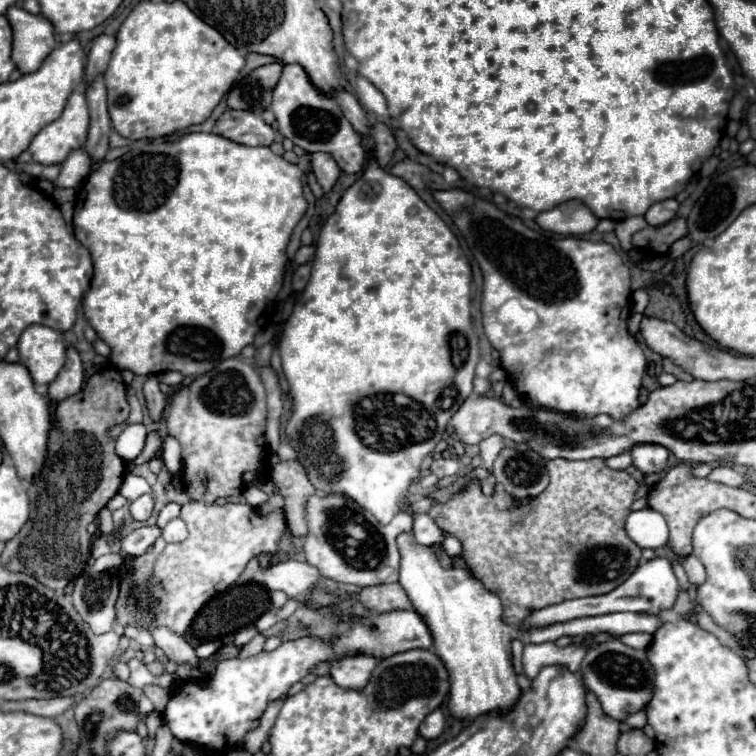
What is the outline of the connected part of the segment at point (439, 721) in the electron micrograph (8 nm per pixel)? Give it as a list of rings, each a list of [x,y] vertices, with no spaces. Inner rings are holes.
[[[436,709],[436,711],[432,711],[432,715],[428,715],[422,721],[418,733],[424,739],[436,739],[442,733],[442,729],[444,729],[444,713],[440,709]]]

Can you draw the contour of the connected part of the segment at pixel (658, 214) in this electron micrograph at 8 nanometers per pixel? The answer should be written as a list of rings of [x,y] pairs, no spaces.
[[[666,199],[666,201],[658,201],[658,203],[654,203],[654,205],[646,211],[644,219],[646,219],[648,225],[658,227],[658,225],[668,223],[668,221],[676,215],[676,211],[678,211],[678,203],[676,203],[674,199]]]

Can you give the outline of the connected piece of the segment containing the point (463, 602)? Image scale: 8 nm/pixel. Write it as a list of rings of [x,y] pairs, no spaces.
[[[444,531],[444,539],[440,547],[452,559],[452,567],[444,569],[440,559],[428,545],[416,543],[412,533],[400,533],[398,539],[400,549],[400,585],[404,587],[408,599],[414,605],[414,611],[424,619],[432,633],[436,655],[444,661],[450,673],[450,703],[448,709],[454,717],[464,719],[466,723],[474,721],[478,715],[488,711],[508,711],[512,703],[520,697],[520,687],[516,683],[516,673],[512,669],[512,641],[520,639],[524,645],[528,643],[546,643],[556,641],[562,635],[578,637],[578,635],[594,635],[608,631],[616,637],[626,633],[654,633],[662,621],[658,615],[650,613],[610,613],[600,617],[580,617],[566,623],[554,623],[546,627],[536,627],[532,631],[510,627],[502,621],[502,601],[496,593],[488,591],[480,579],[476,579],[468,569],[456,567],[460,559],[464,559],[462,543]]]

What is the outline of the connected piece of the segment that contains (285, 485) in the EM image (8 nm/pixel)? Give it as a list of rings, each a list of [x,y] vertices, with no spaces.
[[[280,461],[270,471],[272,481],[280,489],[280,495],[286,503],[286,519],[288,527],[294,537],[304,537],[308,533],[306,525],[306,501],[308,497],[316,495],[316,489],[312,483],[308,483],[308,477],[304,475],[304,467],[300,467],[298,461]]]

